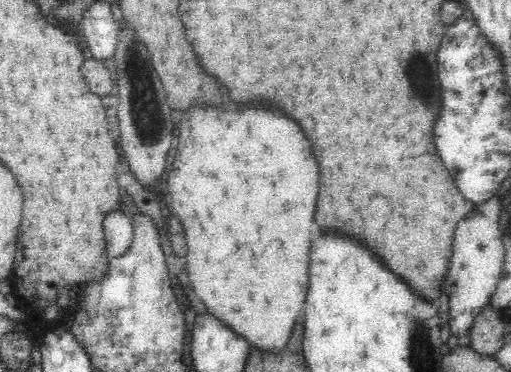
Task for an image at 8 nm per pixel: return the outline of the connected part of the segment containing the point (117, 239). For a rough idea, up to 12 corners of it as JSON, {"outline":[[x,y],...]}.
{"outline":[[119,209],[104,216],[108,257],[121,255],[133,235],[130,217]]}

